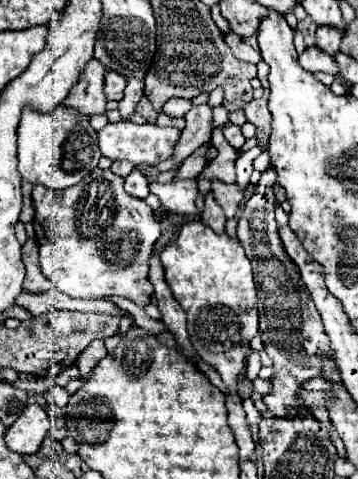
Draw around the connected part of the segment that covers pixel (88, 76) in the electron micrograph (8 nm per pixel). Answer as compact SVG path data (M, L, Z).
M93 59L89 65L85 65L85 73L81 73L77 85L73 87L73 93L65 99L65 105L79 109L81 113L93 117L97 113L105 113L107 97L103 93L103 79L105 79L105 65L101 61Z

